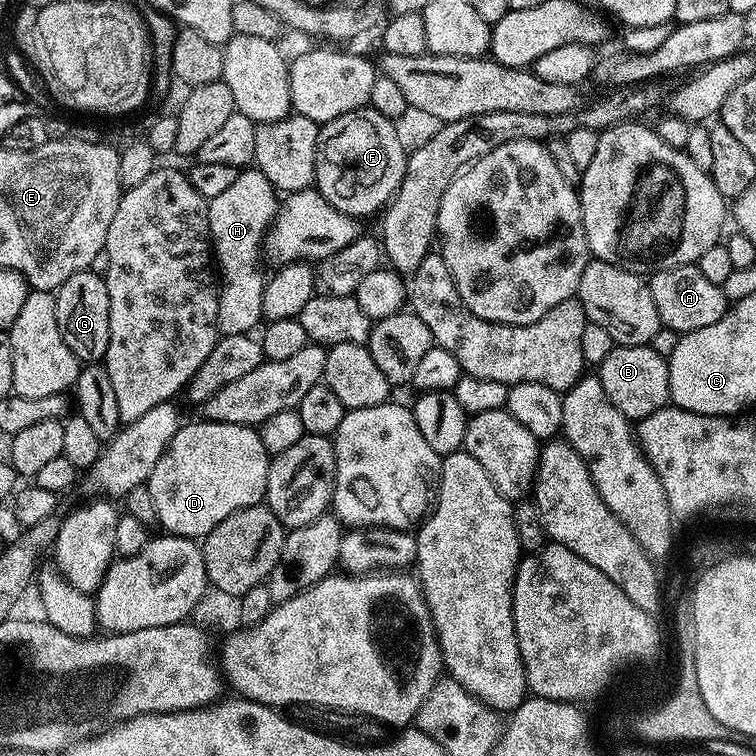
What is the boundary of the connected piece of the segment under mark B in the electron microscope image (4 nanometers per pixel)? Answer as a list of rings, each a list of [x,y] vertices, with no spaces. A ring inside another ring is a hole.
[[[646,344],[642,346],[613,346],[610,354],[598,365],[598,375],[606,398],[622,410],[627,420],[639,422],[665,407],[670,400],[668,362]]]

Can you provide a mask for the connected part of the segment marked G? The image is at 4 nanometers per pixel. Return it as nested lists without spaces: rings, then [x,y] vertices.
[[[89,270],[70,274],[70,278],[62,282],[54,295],[58,330],[62,330],[66,346],[70,346],[70,350],[74,350],[74,354],[82,362],[103,361],[106,346],[110,342],[110,294],[106,290],[104,277]]]

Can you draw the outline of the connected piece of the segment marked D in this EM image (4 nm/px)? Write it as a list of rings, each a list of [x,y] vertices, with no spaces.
[[[201,419],[200,424],[181,423],[178,434],[170,442],[170,446],[158,458],[158,466],[150,474],[147,485],[150,498],[154,498],[154,510],[159,527],[165,533],[189,538],[203,538],[218,526],[230,514],[242,510],[246,506],[254,506],[264,500],[266,494],[266,478],[270,457],[266,446],[262,446],[262,438],[255,427],[247,424],[227,424]]]

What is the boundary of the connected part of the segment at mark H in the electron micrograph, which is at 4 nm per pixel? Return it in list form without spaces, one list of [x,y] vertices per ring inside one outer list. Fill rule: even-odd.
[[[248,166],[237,171],[234,183],[223,194],[218,194],[218,198],[208,201],[208,234],[212,237],[212,250],[215,263],[218,265],[220,283],[218,326],[225,336],[234,334],[246,336],[255,333],[264,320],[262,298],[266,271],[264,272],[263,266],[260,265],[260,255],[265,255],[266,237],[276,221],[277,213],[278,193],[266,178],[266,174],[262,174],[255,166]]]

